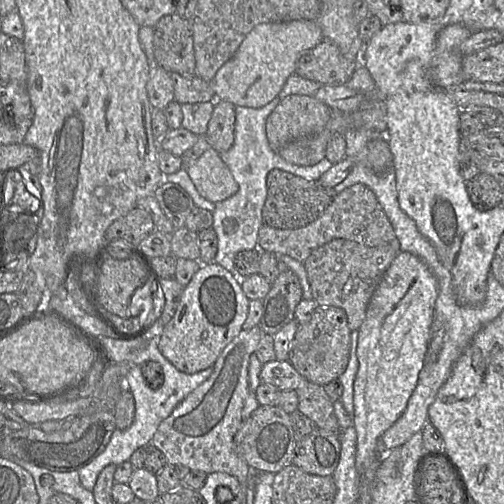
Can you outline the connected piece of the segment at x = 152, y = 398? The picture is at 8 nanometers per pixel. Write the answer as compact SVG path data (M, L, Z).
M164 356L164 361L160 361L160 367L163 370L163 384L158 389L150 388L142 373L140 365L131 366L125 376L124 389L128 389L134 396L135 416L133 423L126 430L116 428L105 450L99 454L90 463L78 470L81 485L93 492L97 477L100 472L108 465L120 465L129 461L133 452L142 447L151 444L152 438L160 425L167 418L174 408L183 401L193 390L206 381L213 372L213 366L194 374L186 374L175 368Z

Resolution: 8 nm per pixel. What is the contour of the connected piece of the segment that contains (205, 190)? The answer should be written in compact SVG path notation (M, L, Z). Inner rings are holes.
M213 148L207 149L186 170L198 193L210 202L224 201L238 191L230 169Z

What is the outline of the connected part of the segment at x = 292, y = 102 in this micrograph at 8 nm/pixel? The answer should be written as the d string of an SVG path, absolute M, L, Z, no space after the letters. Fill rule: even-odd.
M286 96L266 120L270 147L278 153L293 140L321 132L331 115L331 108L314 96Z

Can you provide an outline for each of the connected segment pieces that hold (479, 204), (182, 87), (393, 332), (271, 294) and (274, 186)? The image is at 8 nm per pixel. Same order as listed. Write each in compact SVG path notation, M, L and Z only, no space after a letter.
M480 172L466 182L466 188L471 202L481 211L501 205L503 185L490 174Z
M169 73L174 86L174 100L180 104L211 101L215 92L210 81L200 77L185 78L179 73Z
M400 251L375 289L368 304L365 319L357 330L356 354L359 367L353 383L353 427L356 431L355 467L360 476L360 486L371 484L374 472L379 465L380 438L404 412L417 385L431 337L438 293L438 280L428 266L419 257Z
M280 262L279 272L263 299L263 314L259 323L262 332L271 336L294 319L295 309L303 299L297 276Z
M274 169L267 176L267 197L262 209L263 225L278 229L298 229L318 219L337 193L319 180L307 180L289 172Z

